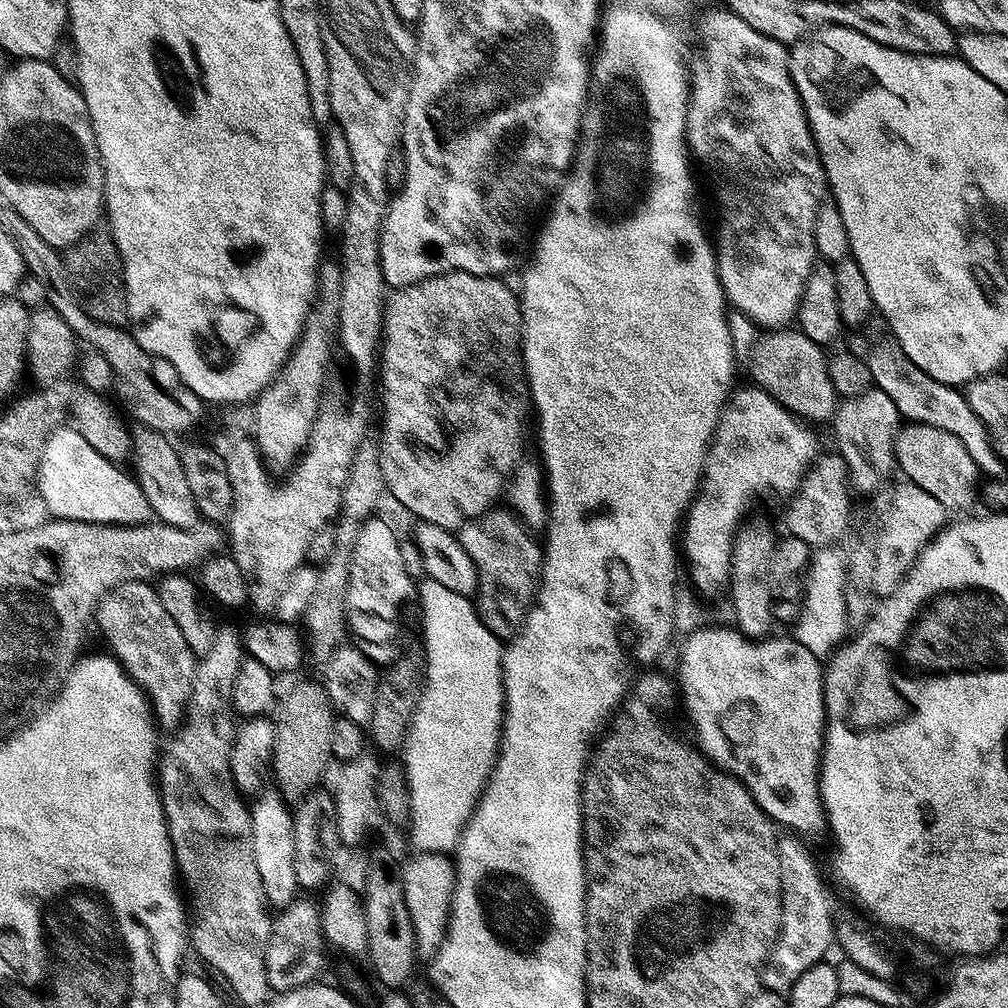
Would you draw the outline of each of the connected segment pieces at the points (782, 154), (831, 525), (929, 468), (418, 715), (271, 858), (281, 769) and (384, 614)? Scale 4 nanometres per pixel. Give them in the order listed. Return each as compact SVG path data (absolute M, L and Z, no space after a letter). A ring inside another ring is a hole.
M717 6L713 12L708 12L700 20L700 53L690 60L690 91L688 94L688 117L684 127L684 138L691 159L708 175L712 183L712 192L716 195L716 212L720 221L714 232L714 247L716 250L716 269L722 282L724 298L735 311L749 316L757 326L764 330L784 330L795 321L798 302L802 298L802 290L806 286L806 278L813 264L817 263L818 255L814 242L814 220L821 201L826 196L826 181L824 167L816 149L816 139L812 137L812 125L808 123L808 115L804 113L804 104L792 81L790 67L790 52L787 47L774 38L766 38L766 34L758 34L738 14L729 12L723 6Z
M839 454L831 455L821 455L809 468L808 473L804 475L804 481L787 501L788 509L784 512L784 524L788 527L787 535L802 538L802 542L812 545L816 550L843 541L848 519L852 516L852 508L848 505L848 467Z
M905 423L896 433L896 466L902 473L903 479L914 486L922 486L926 494L931 494L933 498L938 498L946 510L952 508L968 509L975 500L978 500L980 488L980 473L976 463L971 458L962 442L954 438L954 434L946 434L946 430L938 430L938 426L926 426L925 424Z
M427 578L421 579L418 584L418 600L420 596L420 612L424 615L424 689L418 702L418 710L414 714L414 722L408 731L408 743L402 749L402 763L404 771L408 774L408 789L410 790L410 806L412 807L412 832L413 849L421 852L442 852L451 853L460 842L460 837L464 834L464 827L468 824L468 819L472 817L472 811L476 808L476 803L480 800L480 795L484 793L484 785L488 782L488 777L492 775L492 767L496 765L496 758L500 750L500 734L504 727L504 653L502 641L480 621L480 615L476 612L476 605L469 597L462 594L454 594L454 590L449 590L447 586L442 586L438 582Z
M264 790L255 797L251 803L252 814L252 837L254 838L254 862L258 865L258 878L262 878L264 896L267 897L269 905L273 909L283 910L297 899L298 885L294 874L294 812L289 801L279 791L268 792Z
M304 680L296 684L275 705L276 737L272 751L271 771L280 779L279 787L289 801L299 802L317 787L324 776L328 763L333 763L330 737L334 734L334 722L337 713L323 683L315 684ZM284 700L284 701L283 701ZM284 787L284 788L283 788Z
M373 518L365 522L362 530L358 530L358 543L354 545L354 558L350 562L350 590L348 591L348 626L353 637L361 636L364 643L363 652L377 665L384 666L396 659L397 649L383 648L380 644L388 644L400 632L400 624L396 619L404 608L404 603L414 596L414 580L404 565L404 556L400 553L400 540L396 532L381 518Z

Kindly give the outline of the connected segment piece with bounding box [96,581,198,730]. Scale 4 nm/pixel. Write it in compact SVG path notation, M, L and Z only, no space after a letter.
M147 581L126 583L115 588L107 596L103 597L97 605L96 626L99 626L104 634L111 646L109 648L111 653L123 665L124 671L145 691L157 723L163 729L164 727L172 728L171 730L177 729L187 715L198 658L190 650L190 646L186 643L186 638L182 635L182 630L179 630L178 626L175 625L174 618L162 606L159 591Z

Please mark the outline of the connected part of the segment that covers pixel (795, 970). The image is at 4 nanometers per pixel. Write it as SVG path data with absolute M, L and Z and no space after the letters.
M781 835L776 842L778 870L782 878L782 926L760 975L761 985L767 991L785 994L791 990L794 982L798 982L798 978L802 978L802 974L806 974L806 970L810 970L810 966L821 963L827 957L824 955L834 948L836 938L832 896L820 881L816 862L799 835L787 835Z

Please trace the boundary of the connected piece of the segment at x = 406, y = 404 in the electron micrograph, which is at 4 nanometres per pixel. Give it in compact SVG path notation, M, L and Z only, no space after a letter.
M444 272L440 276L431 276L417 284L411 284L405 288L397 288L387 297L384 305L384 330L382 333L382 343L378 349L378 376L380 372L380 404L384 407L384 430L378 435L380 445L380 461L382 462L382 474L384 475L384 486L389 497L392 496L404 508L409 508L417 517L417 521L442 526L446 531L455 533L463 524L469 524L476 520L481 514L489 511L496 499L501 499L510 477L521 463L520 455L524 452L524 423L530 420L530 397L528 394L528 377L524 374L524 354L522 351L522 317L520 315L520 302L515 291L512 292L503 284L503 279L494 276L475 276L465 272Z

